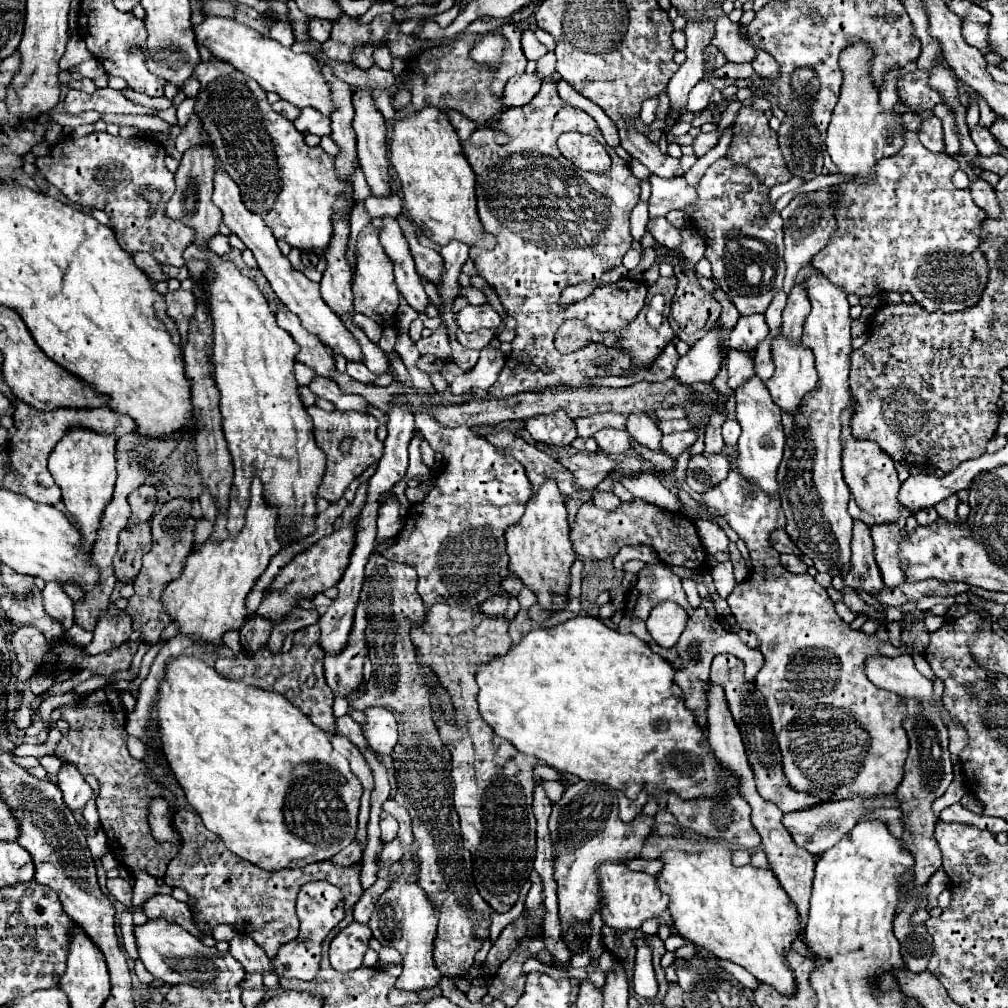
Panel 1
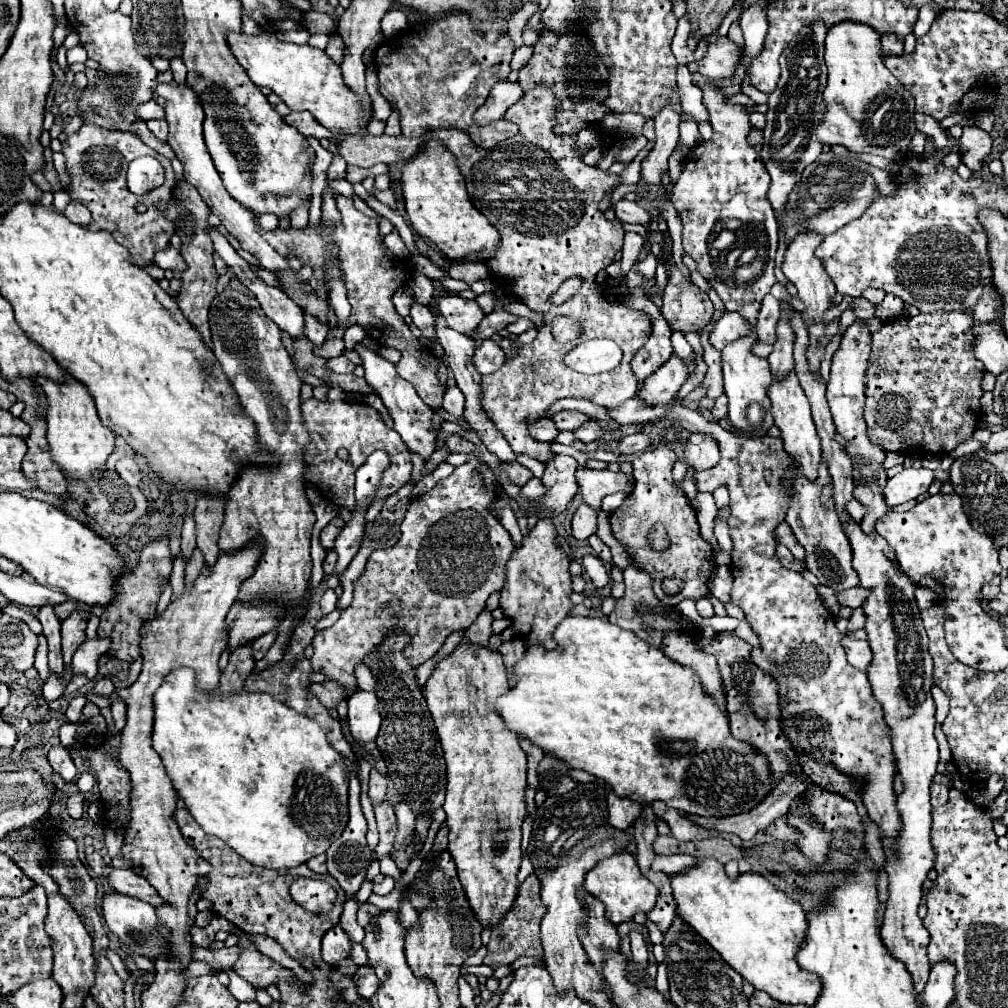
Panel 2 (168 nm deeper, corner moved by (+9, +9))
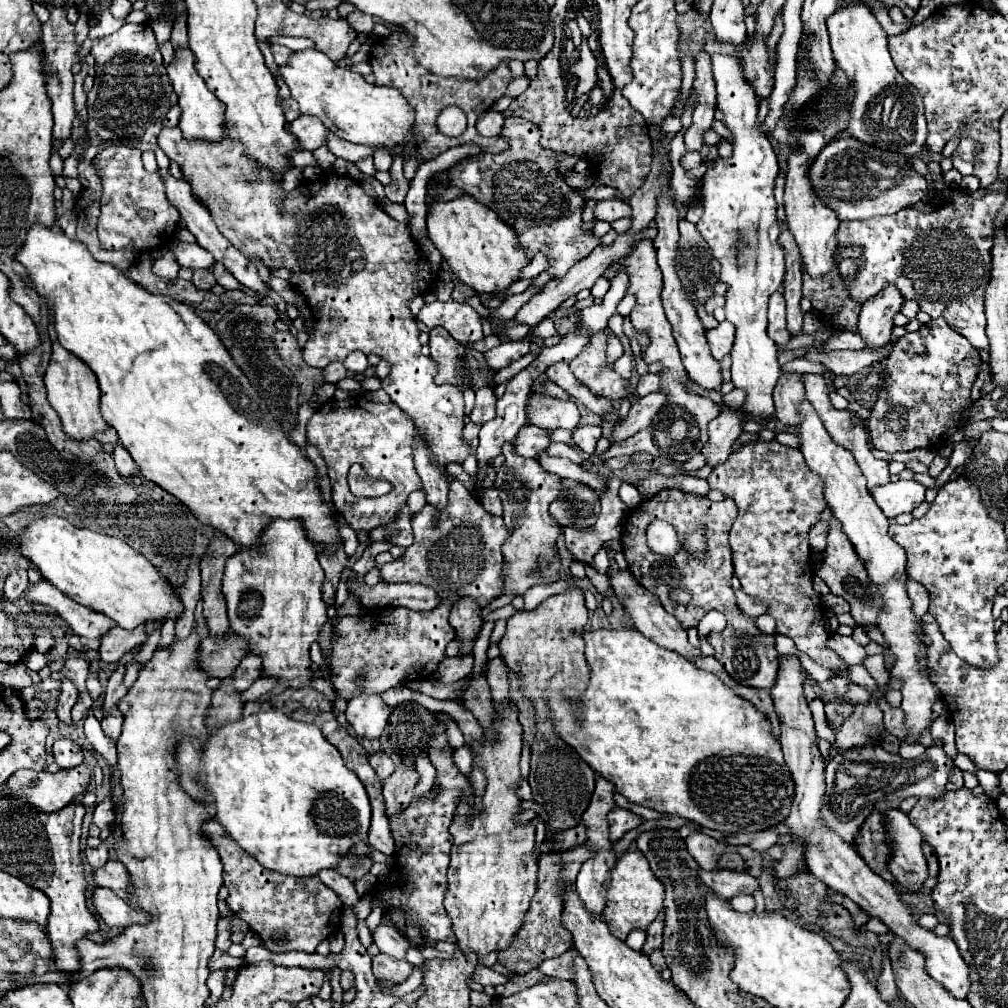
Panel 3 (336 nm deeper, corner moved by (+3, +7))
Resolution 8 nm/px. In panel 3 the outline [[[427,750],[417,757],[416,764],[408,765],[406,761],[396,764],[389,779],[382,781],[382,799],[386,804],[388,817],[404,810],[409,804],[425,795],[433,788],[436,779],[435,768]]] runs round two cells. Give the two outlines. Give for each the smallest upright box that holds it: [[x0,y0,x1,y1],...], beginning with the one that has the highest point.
[[414,750,436,798],[382,761,420,817]]

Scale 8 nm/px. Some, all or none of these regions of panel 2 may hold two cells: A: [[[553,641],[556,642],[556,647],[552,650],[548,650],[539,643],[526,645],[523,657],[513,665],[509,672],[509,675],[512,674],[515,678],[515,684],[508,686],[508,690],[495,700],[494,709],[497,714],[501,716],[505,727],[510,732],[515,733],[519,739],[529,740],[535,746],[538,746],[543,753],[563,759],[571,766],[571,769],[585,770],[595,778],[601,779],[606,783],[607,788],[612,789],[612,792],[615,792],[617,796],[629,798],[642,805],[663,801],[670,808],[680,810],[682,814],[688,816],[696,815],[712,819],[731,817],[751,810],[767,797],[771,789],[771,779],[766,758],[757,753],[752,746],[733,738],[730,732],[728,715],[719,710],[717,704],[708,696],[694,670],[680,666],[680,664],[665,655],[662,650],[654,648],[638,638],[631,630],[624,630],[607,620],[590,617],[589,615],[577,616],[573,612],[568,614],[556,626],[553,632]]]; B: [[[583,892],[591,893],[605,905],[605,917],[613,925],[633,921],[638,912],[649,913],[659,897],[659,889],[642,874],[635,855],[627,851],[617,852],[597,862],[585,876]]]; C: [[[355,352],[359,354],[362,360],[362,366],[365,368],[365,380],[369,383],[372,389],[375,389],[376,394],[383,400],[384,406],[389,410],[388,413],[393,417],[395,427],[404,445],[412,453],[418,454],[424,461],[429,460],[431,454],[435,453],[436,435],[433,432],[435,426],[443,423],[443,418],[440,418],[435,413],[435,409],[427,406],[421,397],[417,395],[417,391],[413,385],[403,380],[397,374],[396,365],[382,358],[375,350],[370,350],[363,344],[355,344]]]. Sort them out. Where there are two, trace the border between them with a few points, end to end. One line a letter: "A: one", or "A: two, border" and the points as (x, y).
A: one
B: one
C: one

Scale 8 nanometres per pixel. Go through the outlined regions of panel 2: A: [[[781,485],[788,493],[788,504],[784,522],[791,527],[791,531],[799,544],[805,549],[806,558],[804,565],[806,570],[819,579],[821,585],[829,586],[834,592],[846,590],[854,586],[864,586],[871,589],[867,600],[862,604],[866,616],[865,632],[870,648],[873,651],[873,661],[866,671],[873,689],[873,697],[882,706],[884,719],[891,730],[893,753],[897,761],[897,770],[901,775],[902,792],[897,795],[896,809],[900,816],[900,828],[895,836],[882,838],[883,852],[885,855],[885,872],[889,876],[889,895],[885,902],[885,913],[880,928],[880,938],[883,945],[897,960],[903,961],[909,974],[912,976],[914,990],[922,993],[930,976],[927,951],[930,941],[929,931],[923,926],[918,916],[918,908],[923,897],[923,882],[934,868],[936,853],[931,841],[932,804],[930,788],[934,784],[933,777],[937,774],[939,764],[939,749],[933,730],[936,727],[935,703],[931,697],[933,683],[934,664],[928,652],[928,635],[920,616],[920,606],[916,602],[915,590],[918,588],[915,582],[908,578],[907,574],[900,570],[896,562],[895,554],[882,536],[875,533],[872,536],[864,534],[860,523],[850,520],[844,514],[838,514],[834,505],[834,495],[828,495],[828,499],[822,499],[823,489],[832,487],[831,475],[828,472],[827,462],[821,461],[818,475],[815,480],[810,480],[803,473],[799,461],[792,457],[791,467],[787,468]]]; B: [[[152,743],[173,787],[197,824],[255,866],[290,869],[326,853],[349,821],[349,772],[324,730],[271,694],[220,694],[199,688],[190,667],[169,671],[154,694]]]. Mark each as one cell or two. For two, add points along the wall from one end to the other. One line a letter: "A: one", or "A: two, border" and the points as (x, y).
A: two, border (840, 514), (839, 519), (851, 548), (851, 565), (858, 575), (860, 584)
B: one

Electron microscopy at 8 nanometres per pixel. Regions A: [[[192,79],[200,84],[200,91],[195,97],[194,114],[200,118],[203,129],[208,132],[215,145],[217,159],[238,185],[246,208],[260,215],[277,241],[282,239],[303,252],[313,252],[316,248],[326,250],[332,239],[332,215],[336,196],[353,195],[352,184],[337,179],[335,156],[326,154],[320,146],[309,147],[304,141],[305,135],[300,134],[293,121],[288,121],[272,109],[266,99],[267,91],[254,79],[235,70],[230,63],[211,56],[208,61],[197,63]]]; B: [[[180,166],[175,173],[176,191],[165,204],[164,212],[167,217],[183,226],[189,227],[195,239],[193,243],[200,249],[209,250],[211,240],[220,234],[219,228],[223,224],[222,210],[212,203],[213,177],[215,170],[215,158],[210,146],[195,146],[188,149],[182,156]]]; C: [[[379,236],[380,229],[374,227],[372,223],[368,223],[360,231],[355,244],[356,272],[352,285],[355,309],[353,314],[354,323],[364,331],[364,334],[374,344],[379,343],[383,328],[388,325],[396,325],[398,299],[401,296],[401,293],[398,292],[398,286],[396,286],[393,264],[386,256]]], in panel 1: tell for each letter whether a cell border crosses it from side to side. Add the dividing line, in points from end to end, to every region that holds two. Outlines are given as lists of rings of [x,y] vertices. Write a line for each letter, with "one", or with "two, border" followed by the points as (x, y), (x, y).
A: one
B: one
C: two, border (355, 312), (357, 311), (368, 316), (382, 328)

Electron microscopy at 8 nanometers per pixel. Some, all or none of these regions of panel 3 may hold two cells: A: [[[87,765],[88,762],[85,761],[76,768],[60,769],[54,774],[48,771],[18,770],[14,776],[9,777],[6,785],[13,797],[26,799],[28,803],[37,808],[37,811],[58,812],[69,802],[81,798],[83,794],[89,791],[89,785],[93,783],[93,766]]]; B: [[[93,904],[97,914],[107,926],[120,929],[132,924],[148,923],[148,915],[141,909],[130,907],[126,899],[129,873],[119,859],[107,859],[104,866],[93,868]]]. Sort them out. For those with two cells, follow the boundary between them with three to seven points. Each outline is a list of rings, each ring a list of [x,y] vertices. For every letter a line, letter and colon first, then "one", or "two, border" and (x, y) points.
A: one
B: two, border (95, 887), (106, 887), (125, 899)

